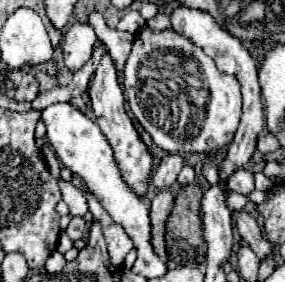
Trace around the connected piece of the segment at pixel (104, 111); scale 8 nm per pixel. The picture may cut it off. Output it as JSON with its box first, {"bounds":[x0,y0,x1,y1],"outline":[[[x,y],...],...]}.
{"bounds":[89,53,153,196],"outline":[[[105,53],[101,58],[99,68],[95,70],[93,78],[91,78],[91,86],[89,86],[89,96],[91,96],[91,106],[97,118],[99,128],[103,130],[103,134],[107,136],[113,152],[115,152],[115,160],[119,164],[119,170],[123,174],[123,180],[135,190],[135,194],[145,196],[147,186],[149,186],[149,174],[151,174],[151,166],[153,166],[153,158],[147,150],[147,146],[141,142],[131,118],[125,112],[125,100],[123,100],[123,90],[117,78],[117,70],[115,64],[111,60],[111,56]]]}

